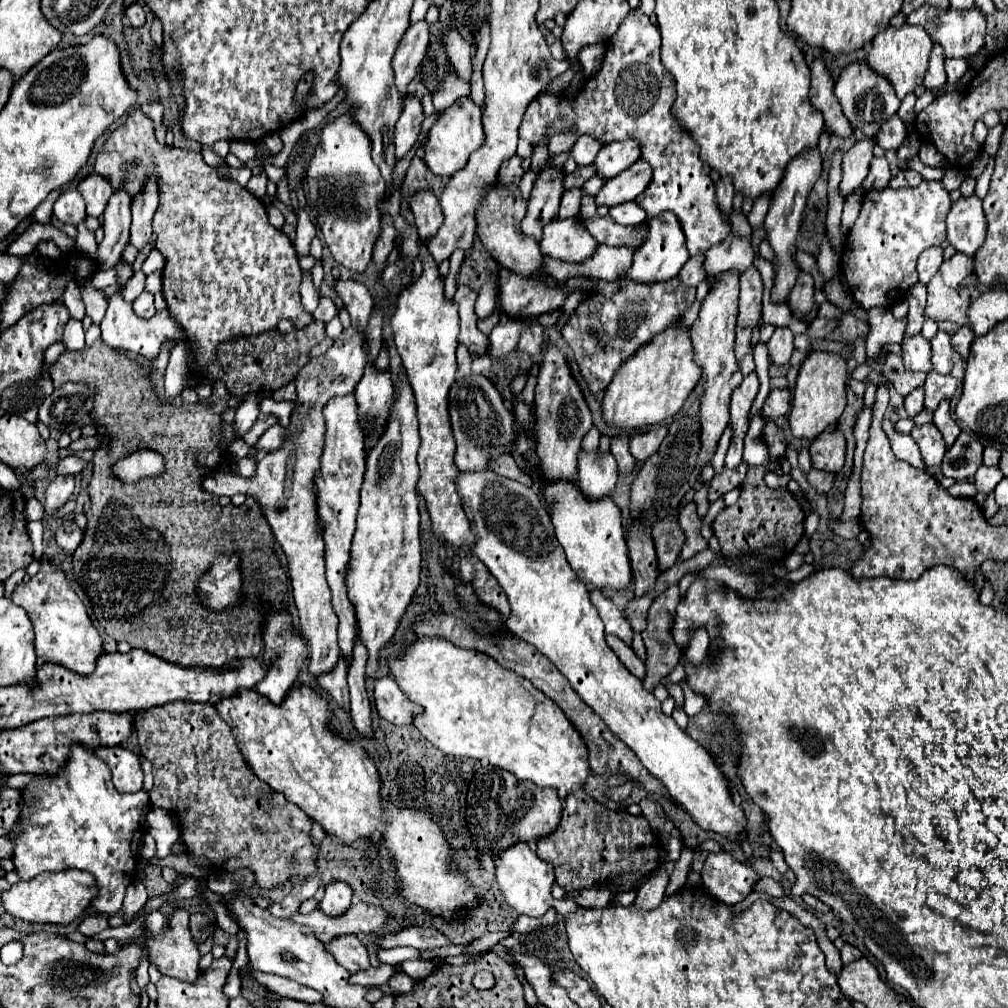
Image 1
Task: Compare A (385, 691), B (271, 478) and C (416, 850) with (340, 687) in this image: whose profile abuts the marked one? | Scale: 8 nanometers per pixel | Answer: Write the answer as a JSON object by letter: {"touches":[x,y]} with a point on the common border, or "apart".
{"A":"apart","B":{"touches":[330,670]},"C":{"touches":[326,696]}}

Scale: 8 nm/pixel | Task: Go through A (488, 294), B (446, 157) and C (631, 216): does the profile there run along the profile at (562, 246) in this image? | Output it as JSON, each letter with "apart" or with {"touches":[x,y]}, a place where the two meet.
{"A":"apart","B":"apart","C":"apart"}

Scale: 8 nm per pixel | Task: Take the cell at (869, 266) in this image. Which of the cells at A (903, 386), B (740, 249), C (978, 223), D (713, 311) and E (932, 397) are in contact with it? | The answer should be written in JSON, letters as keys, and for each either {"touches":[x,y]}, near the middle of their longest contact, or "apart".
{"A":"apart","B":"apart","C":{"touches":[945,220]},"D":"apart","E":"apart"}

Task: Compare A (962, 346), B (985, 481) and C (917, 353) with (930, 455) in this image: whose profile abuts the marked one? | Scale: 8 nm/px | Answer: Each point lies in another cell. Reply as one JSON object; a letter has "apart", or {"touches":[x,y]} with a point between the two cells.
{"A":"apart","B":"apart","C":"apart"}

